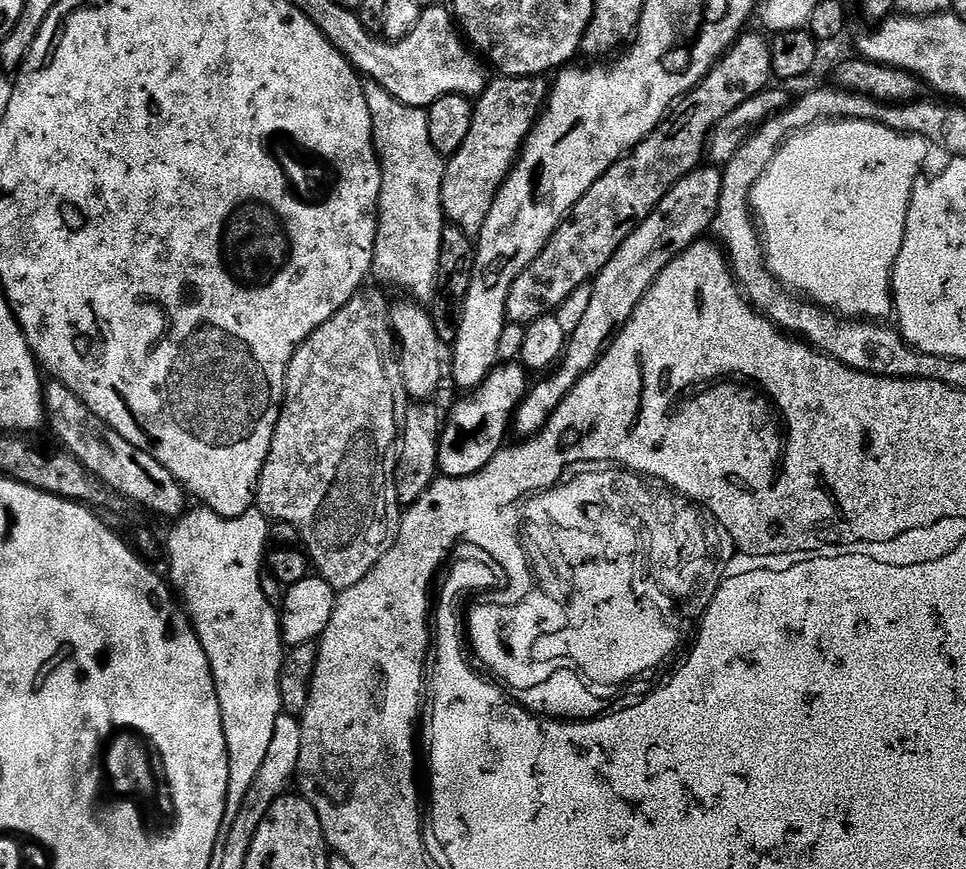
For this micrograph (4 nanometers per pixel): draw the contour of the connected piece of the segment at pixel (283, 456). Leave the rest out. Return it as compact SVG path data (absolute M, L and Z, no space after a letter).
M365 287L356 293L334 318L330 318L306 342L302 342L296 349L294 358L288 364L288 377L284 383L284 404L280 407L280 417L274 430L274 438L270 442L270 454L264 463L264 469L260 475L260 483L256 485L256 504L269 521L290 523L297 528L299 539L304 544L306 555L311 567L322 577L330 587L343 590L362 582L370 570L386 554L386 550L393 542L394 525L401 515L402 507L393 495L393 476L395 474L397 449L400 442L401 428L404 415L410 405L410 399L403 388L403 378L400 373L400 361L398 359L397 339L393 335L392 314L390 301L376 288Z

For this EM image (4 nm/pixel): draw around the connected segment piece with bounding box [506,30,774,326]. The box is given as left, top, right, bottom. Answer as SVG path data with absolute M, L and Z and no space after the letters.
M745 31L733 41L710 72L675 102L668 115L641 144L621 156L619 162L610 166L610 170L606 170L606 174L602 174L602 178L598 178L598 182L594 182L594 186L590 186L590 190L582 194L582 198L572 207L572 211L557 226L556 233L552 235L550 242L546 242L538 258L534 258L534 262L530 262L530 266L526 266L526 270L522 270L522 274L518 274L518 278L510 286L510 294L506 298L507 323L530 325L539 316L547 316L559 310L566 302L566 298L574 294L574 290L578 290L578 286L595 281L606 266L606 262L614 258L622 242L630 238L632 231L653 212L658 202L662 202L662 198L666 198L669 190L686 174L701 167L706 156L708 137L715 124L773 83L772 46L769 37L759 36L758 33L750 31Z

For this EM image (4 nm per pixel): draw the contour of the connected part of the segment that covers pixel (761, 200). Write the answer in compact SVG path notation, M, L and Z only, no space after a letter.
M826 120L810 126L794 136L789 136L779 148L768 168L756 177L752 187L752 214L760 234L760 245L764 248L764 261L768 273L789 292L797 297L811 300L821 308L836 313L841 318L851 318L856 322L884 322L889 319L892 308L892 267L902 250L902 242L906 234L906 218L908 207L912 201L912 191L916 189L916 181L920 167L928 160L930 145L920 136L911 136L909 132L895 132L873 120Z

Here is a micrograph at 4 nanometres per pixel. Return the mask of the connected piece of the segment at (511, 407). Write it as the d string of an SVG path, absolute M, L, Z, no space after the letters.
M501 363L493 368L483 383L453 408L449 418L447 415L440 433L439 473L443 477L464 477L488 465L505 445L504 438L510 432L516 408L529 387L530 378L523 365Z

